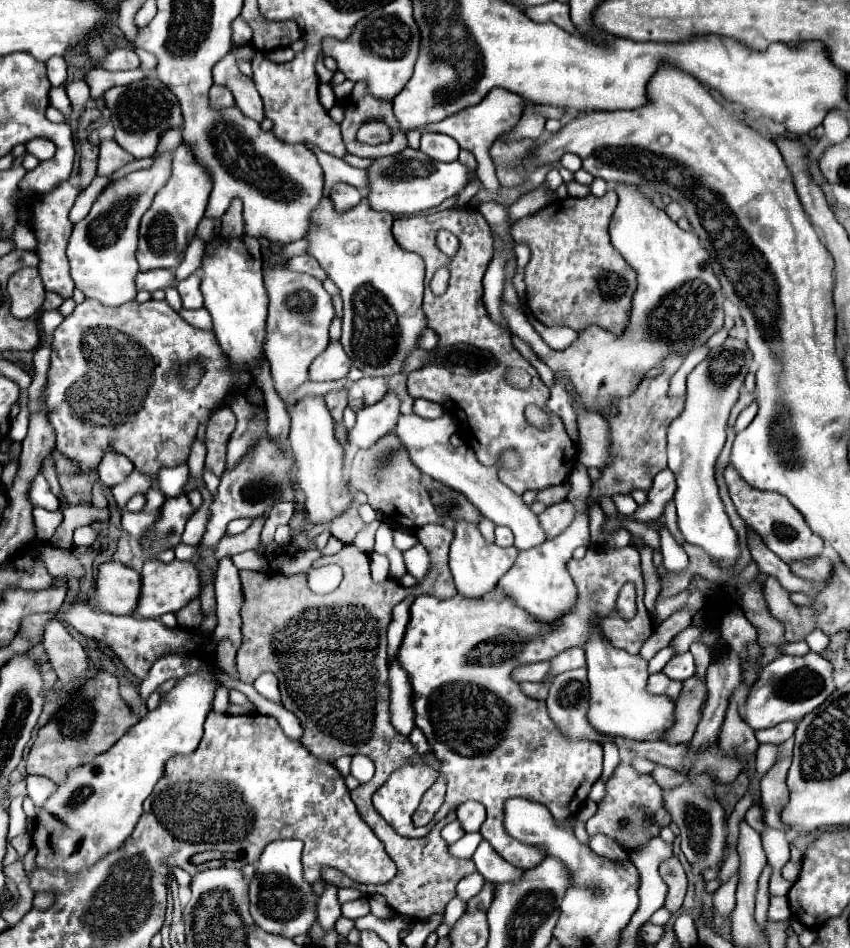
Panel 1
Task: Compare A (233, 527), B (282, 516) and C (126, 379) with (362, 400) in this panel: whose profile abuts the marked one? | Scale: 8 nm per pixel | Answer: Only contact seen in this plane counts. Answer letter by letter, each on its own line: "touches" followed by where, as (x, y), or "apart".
A: apart
B: apart
C: apart

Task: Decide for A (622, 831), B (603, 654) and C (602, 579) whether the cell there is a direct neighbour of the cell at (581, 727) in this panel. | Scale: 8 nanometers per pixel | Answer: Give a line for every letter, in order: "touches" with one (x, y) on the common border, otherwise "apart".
A: touches (614, 769)
B: touches (589, 706)
C: touches (576, 740)

